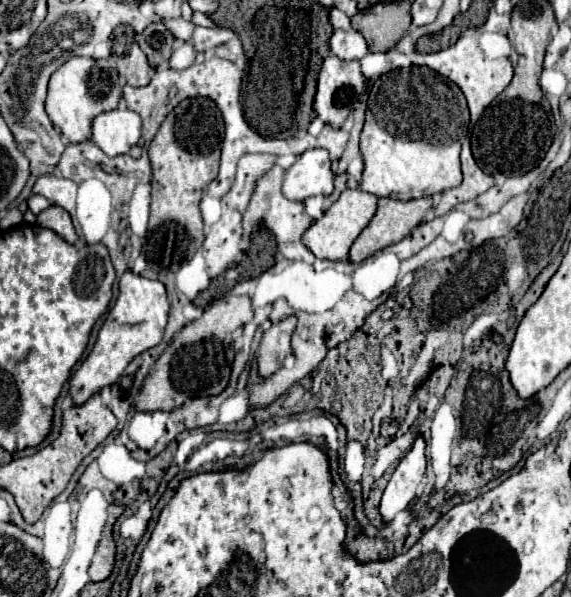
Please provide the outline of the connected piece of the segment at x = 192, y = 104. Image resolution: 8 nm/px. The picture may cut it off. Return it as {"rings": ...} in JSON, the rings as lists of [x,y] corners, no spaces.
{"rings":[[[196,96],[196,98],[188,98],[182,100],[164,120],[164,124],[160,126],[158,134],[154,136],[152,144],[150,144],[150,162],[152,162],[152,172],[154,172],[154,180],[152,180],[152,204],[150,204],[150,226],[148,226],[148,236],[146,236],[146,244],[144,244],[144,254],[148,260],[148,266],[160,274],[164,274],[170,268],[172,262],[172,250],[174,250],[174,238],[182,238],[184,242],[184,252],[186,259],[182,264],[194,256],[196,252],[192,252],[190,248],[202,248],[204,242],[204,222],[202,222],[202,214],[200,214],[200,198],[204,196],[206,186],[218,176],[218,162],[220,162],[220,148],[222,148],[222,136],[224,136],[224,120],[222,114],[218,110],[218,106],[214,104],[214,100],[204,98],[204,96]]]}

